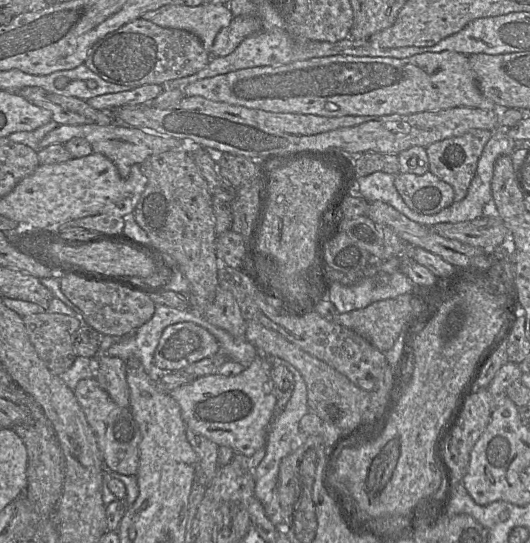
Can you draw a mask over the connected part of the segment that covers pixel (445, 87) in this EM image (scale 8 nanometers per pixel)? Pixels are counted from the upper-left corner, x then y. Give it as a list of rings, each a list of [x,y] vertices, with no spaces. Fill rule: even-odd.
[[[452,51],[422,53],[408,58],[334,55],[299,60],[280,66],[240,69],[197,80],[183,89],[186,97],[201,96],[214,102],[273,113],[311,114],[326,117],[410,115],[454,107],[495,110],[496,105],[480,92],[468,56]]]

